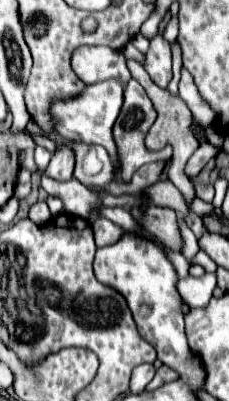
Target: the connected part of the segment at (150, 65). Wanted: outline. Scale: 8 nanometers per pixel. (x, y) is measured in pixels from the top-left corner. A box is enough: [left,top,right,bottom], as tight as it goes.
[143,36,171,88]

